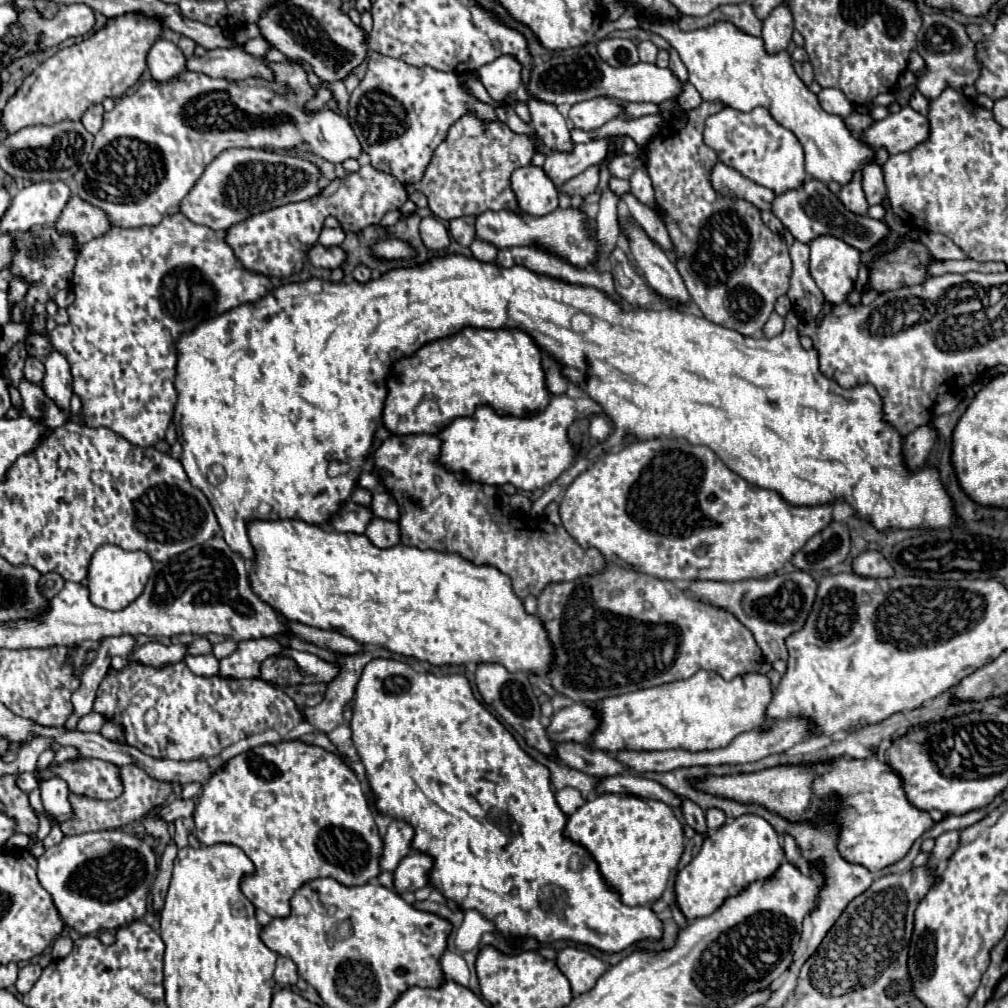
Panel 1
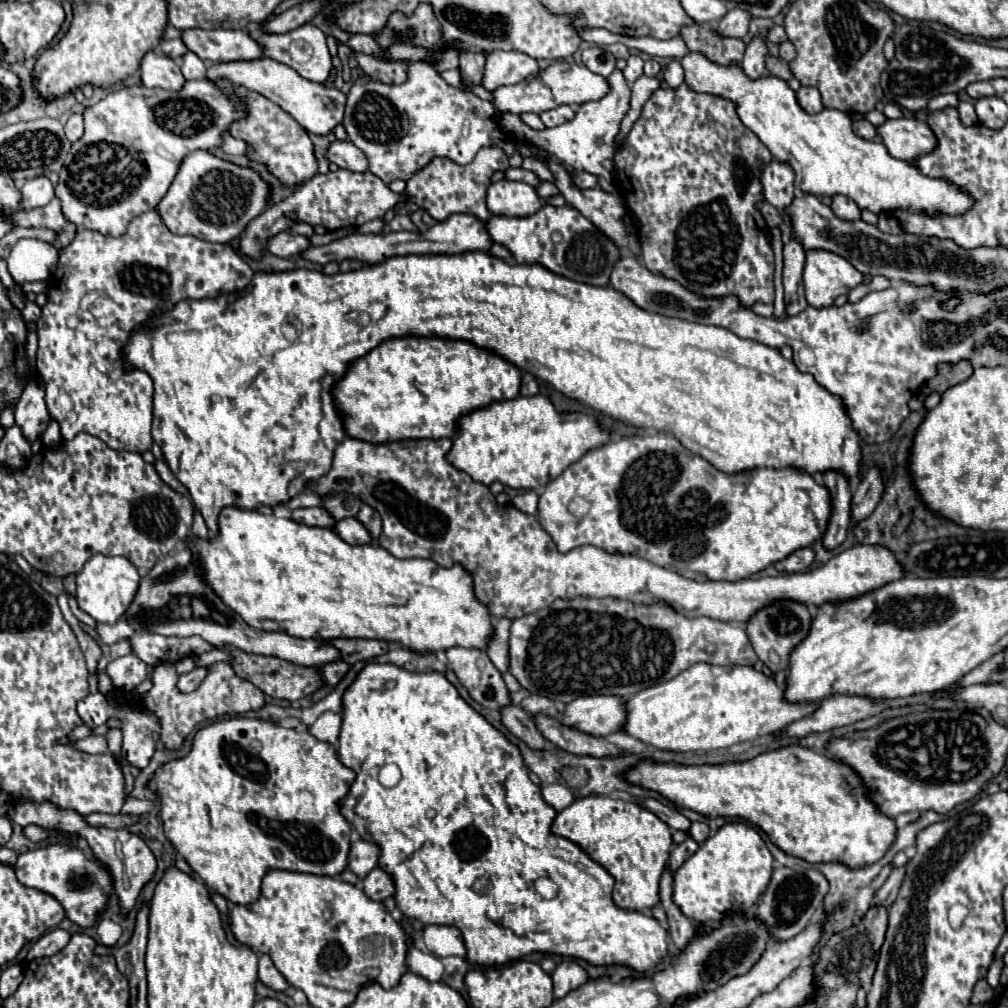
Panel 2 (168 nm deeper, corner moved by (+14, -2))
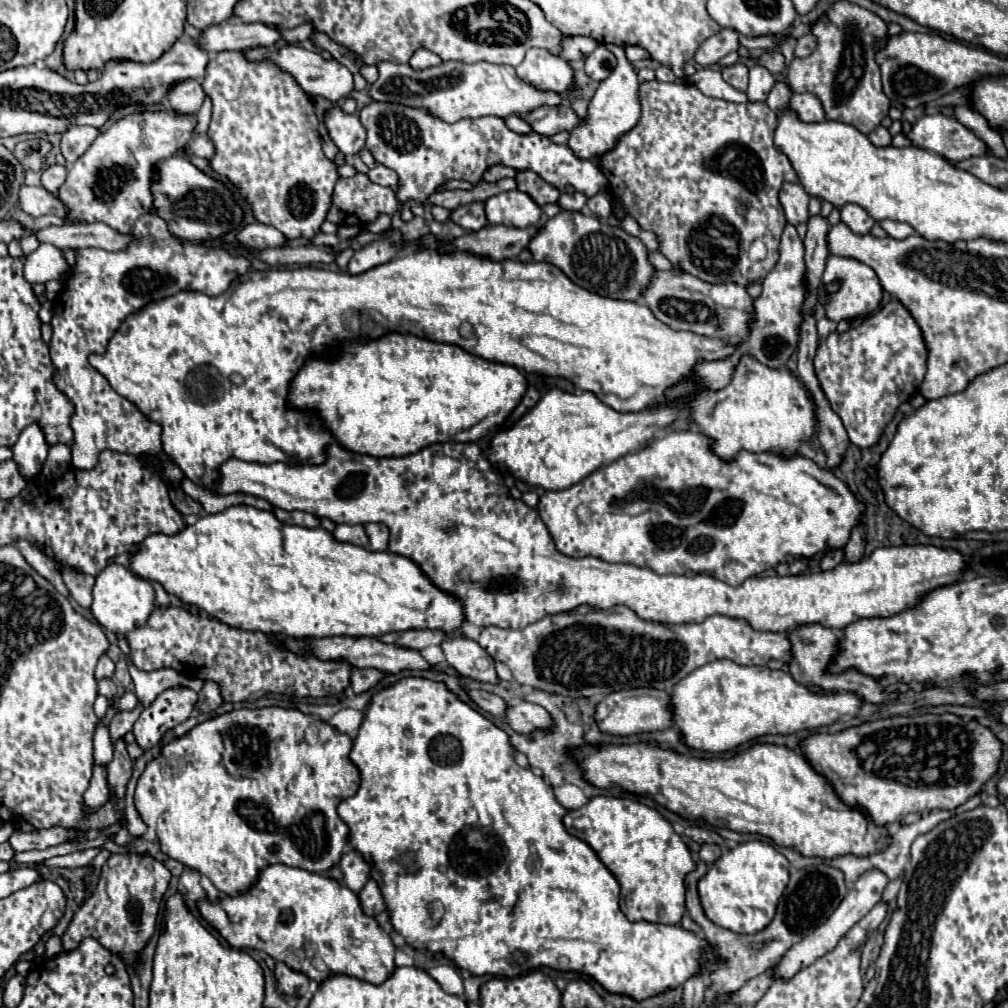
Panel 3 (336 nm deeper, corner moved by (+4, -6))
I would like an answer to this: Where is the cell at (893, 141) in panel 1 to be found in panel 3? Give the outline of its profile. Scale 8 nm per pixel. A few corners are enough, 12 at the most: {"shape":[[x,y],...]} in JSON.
{"shape":[[921,117],[907,137],[951,163],[987,153],[955,117]]}

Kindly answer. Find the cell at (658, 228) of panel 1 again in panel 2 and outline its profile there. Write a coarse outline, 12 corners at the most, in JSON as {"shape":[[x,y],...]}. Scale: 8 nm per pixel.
{"shape":[[621,71],[611,91],[583,103],[573,121],[533,131],[517,115],[501,129],[531,141],[615,191],[613,141],[629,111]]}

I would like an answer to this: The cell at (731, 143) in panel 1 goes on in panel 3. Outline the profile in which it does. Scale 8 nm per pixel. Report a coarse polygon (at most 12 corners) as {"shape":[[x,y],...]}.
{"shape":[[785,183],[779,199],[787,223],[809,221],[809,195],[797,183]]}

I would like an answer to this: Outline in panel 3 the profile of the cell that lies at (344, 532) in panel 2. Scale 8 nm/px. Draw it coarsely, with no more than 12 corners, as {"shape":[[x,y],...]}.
{"shape":[[337,525],[335,541],[369,547],[363,525]]}

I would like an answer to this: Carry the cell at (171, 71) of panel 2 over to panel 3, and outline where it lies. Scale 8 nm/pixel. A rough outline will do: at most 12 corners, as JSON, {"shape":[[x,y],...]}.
{"shape":[[199,81],[169,91],[171,109],[197,115],[205,101]]}

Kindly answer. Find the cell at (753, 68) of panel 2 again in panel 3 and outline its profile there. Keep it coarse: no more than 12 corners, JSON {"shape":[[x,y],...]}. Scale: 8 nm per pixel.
{"shape":[[761,65],[749,69],[747,99],[765,101],[775,77]]}

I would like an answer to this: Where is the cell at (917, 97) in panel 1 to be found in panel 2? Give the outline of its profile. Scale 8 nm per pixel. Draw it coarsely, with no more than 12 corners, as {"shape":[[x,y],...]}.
{"shape":[[956,93],[930,99],[925,110],[931,113],[945,107],[957,107]]}

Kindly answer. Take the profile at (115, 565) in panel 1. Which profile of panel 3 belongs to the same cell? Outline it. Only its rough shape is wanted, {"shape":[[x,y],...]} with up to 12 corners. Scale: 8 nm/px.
{"shape":[[107,565],[93,587],[93,617],[113,633],[147,623],[149,581]]}

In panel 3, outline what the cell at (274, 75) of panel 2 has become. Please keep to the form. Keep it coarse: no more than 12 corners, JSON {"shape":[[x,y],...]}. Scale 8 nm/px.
{"shape":[[337,105],[325,115],[333,143],[345,155],[365,149],[357,115]]}

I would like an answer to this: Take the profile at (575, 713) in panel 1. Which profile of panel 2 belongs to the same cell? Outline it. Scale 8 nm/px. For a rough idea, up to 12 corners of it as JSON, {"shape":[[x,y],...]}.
{"shape":[[591,695],[571,701],[561,723],[593,737],[621,729],[619,697]]}

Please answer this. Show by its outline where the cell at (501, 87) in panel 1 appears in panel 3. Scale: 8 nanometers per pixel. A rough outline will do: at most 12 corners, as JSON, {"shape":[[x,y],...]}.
{"shape":[[539,47],[515,71],[527,85],[565,95],[575,89],[569,61]]}

